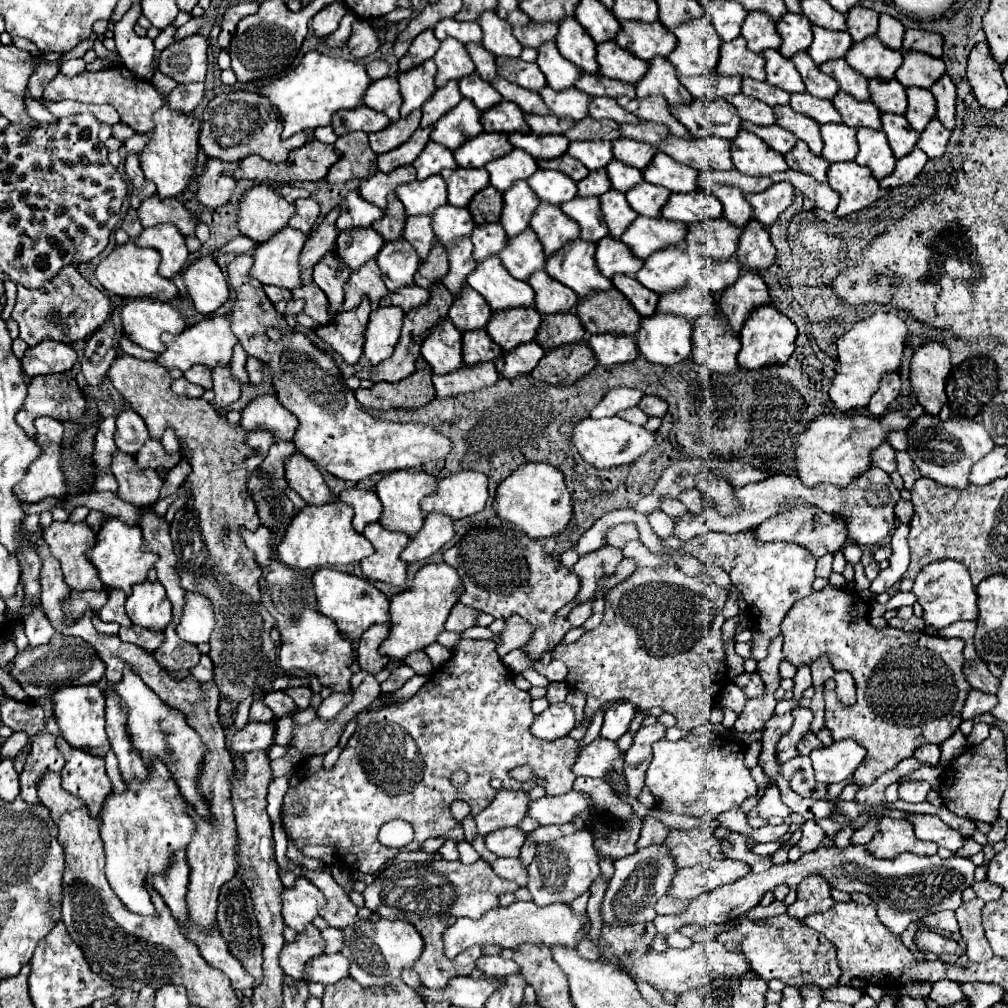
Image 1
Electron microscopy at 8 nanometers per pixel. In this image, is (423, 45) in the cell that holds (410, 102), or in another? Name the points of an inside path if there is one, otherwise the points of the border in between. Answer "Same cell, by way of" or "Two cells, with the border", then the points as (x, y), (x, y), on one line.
Two cells, with the border (399, 72), (406, 72), (406, 70), (411, 70), (412, 68), (418, 66), (418, 64), (422, 64), (422, 62), (425, 62), (426, 60), (433, 59)

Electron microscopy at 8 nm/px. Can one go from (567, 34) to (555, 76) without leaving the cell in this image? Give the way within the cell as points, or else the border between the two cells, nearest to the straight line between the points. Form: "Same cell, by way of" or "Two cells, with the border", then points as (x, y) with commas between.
Two cells, with the border (555, 41), (556, 46), (560, 51), (560, 54), (562, 54), (564, 58), (570, 60), (570, 62), (576, 64), (576, 66), (580, 68), (581, 72)

